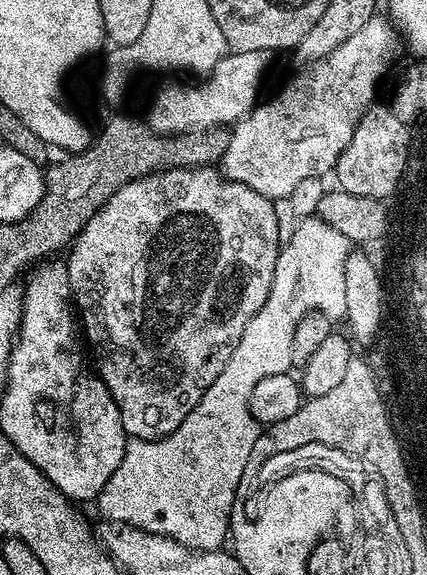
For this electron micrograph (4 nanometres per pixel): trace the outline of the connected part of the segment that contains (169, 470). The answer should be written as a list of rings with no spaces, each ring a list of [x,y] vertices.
[[[244,349],[244,365],[229,365],[226,363],[226,367],[222,367],[224,377],[218,375],[218,379],[214,379],[214,383],[210,383],[210,387],[206,391],[206,395],[202,395],[198,407],[194,407],[194,411],[190,411],[190,415],[186,415],[186,419],[182,419],[180,426],[170,435],[166,435],[155,441],[129,440],[128,446],[124,449],[124,458],[118,467],[118,471],[114,471],[114,475],[110,477],[106,483],[106,487],[98,498],[98,506],[100,505],[101,511],[105,513],[103,516],[107,520],[122,521],[147,533],[177,540],[178,543],[184,544],[188,549],[196,549],[202,552],[219,550],[229,540],[232,508],[238,501],[236,495],[238,496],[241,492],[240,480],[242,479],[242,471],[245,470],[246,463],[249,462],[250,451],[253,450],[254,443],[257,442],[262,430],[261,425],[254,419],[254,415],[250,415],[250,395],[254,392],[255,385],[261,379],[266,379],[266,375],[264,373],[252,373],[252,365],[268,365],[268,353],[264,353],[264,349]]]

